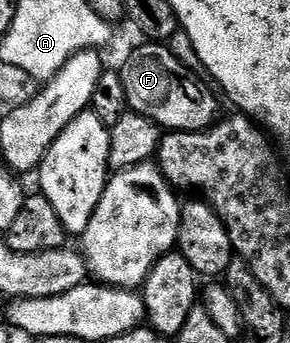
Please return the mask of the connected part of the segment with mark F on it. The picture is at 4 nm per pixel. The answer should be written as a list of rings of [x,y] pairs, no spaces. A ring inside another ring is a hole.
[[[160,42],[144,45],[119,69],[131,111],[150,118],[168,132],[201,132],[218,119],[217,93],[207,88],[174,53]],[[216,95],[216,96],[215,96]]]

